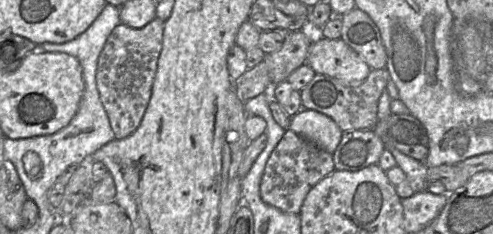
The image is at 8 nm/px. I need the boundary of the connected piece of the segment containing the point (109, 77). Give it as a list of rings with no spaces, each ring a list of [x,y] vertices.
[[[157,17],[142,28],[120,23],[110,33],[99,55],[97,87],[116,139],[132,134],[143,118],[162,50],[163,28],[164,21]]]

